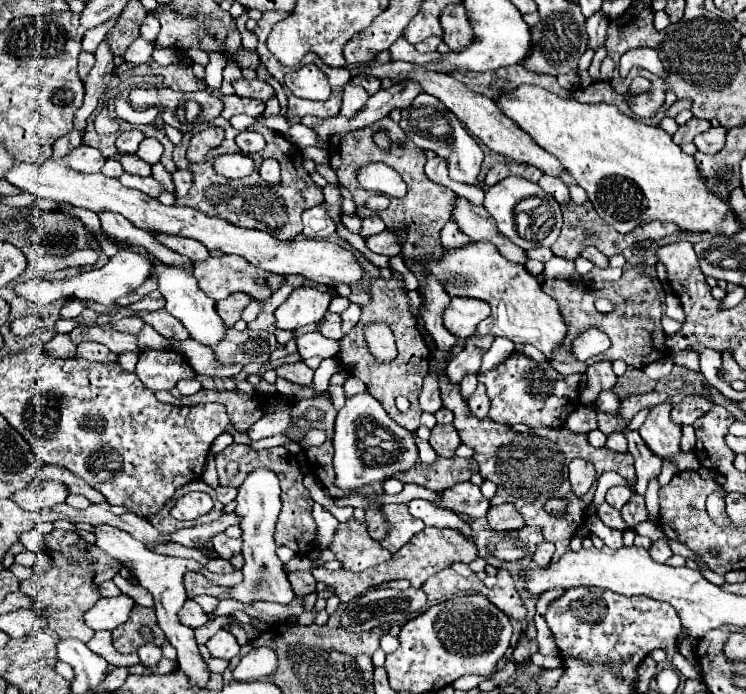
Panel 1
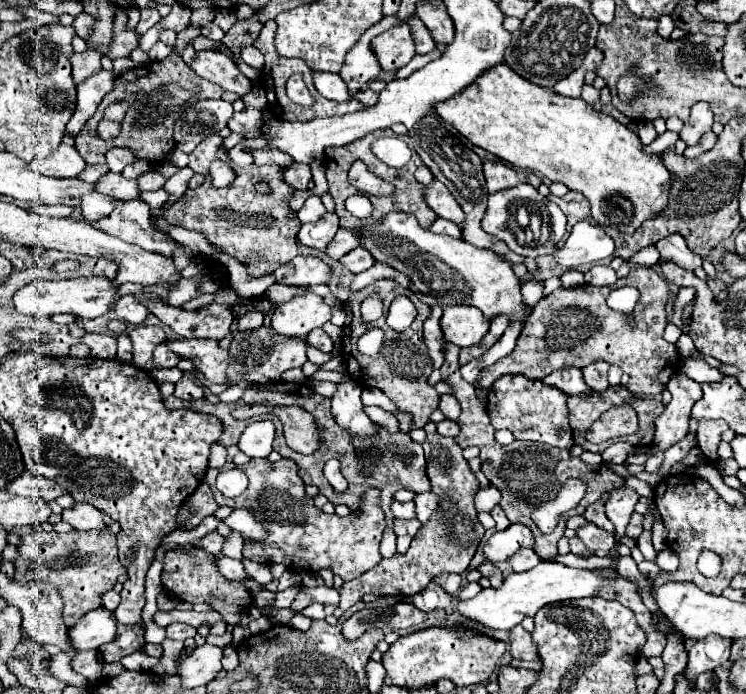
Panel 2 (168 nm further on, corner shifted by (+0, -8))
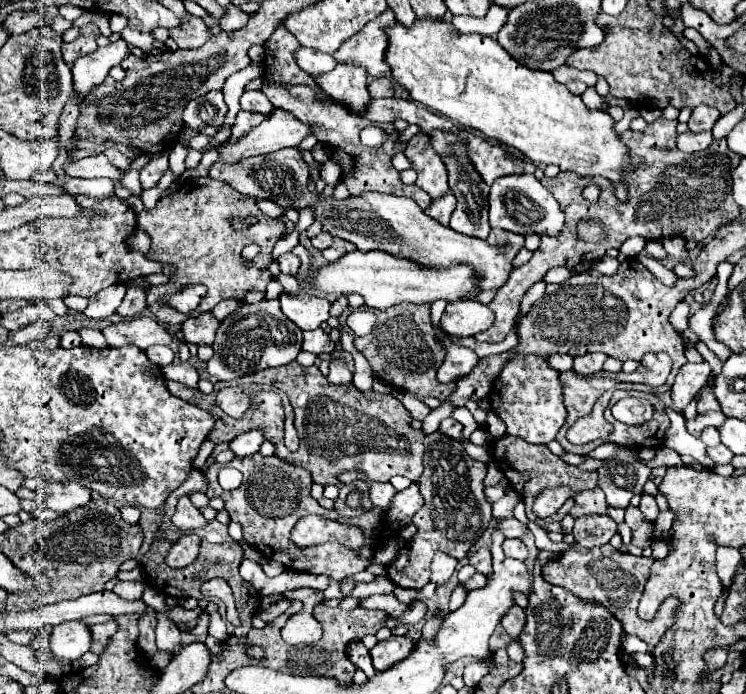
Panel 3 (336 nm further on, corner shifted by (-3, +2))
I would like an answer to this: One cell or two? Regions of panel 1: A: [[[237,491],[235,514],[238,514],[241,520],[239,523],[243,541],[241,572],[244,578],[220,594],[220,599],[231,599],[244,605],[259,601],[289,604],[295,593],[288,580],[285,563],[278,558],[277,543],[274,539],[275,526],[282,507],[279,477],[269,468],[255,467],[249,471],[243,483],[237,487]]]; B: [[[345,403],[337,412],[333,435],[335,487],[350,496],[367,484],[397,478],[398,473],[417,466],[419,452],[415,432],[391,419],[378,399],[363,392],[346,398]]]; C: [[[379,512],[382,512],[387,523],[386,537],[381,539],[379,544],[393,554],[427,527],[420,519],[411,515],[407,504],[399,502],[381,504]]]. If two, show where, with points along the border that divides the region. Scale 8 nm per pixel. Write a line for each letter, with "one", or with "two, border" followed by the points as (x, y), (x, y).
A: one
B: one
C: one

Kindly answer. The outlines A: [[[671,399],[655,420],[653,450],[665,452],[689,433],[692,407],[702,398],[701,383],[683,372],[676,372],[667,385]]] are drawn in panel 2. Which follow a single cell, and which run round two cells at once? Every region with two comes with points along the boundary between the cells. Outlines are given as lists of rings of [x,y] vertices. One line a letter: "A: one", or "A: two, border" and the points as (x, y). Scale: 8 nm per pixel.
A: one

